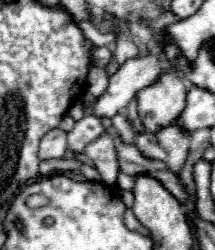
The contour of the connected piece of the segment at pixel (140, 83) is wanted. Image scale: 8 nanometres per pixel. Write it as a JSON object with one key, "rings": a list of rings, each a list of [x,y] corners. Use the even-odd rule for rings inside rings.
{"rings":[[[139,56],[133,60],[127,60],[111,78],[105,94],[95,98],[95,104],[89,108],[89,114],[97,118],[113,118],[119,114],[133,98],[135,94],[153,84],[157,76],[163,72],[159,56]]]}

